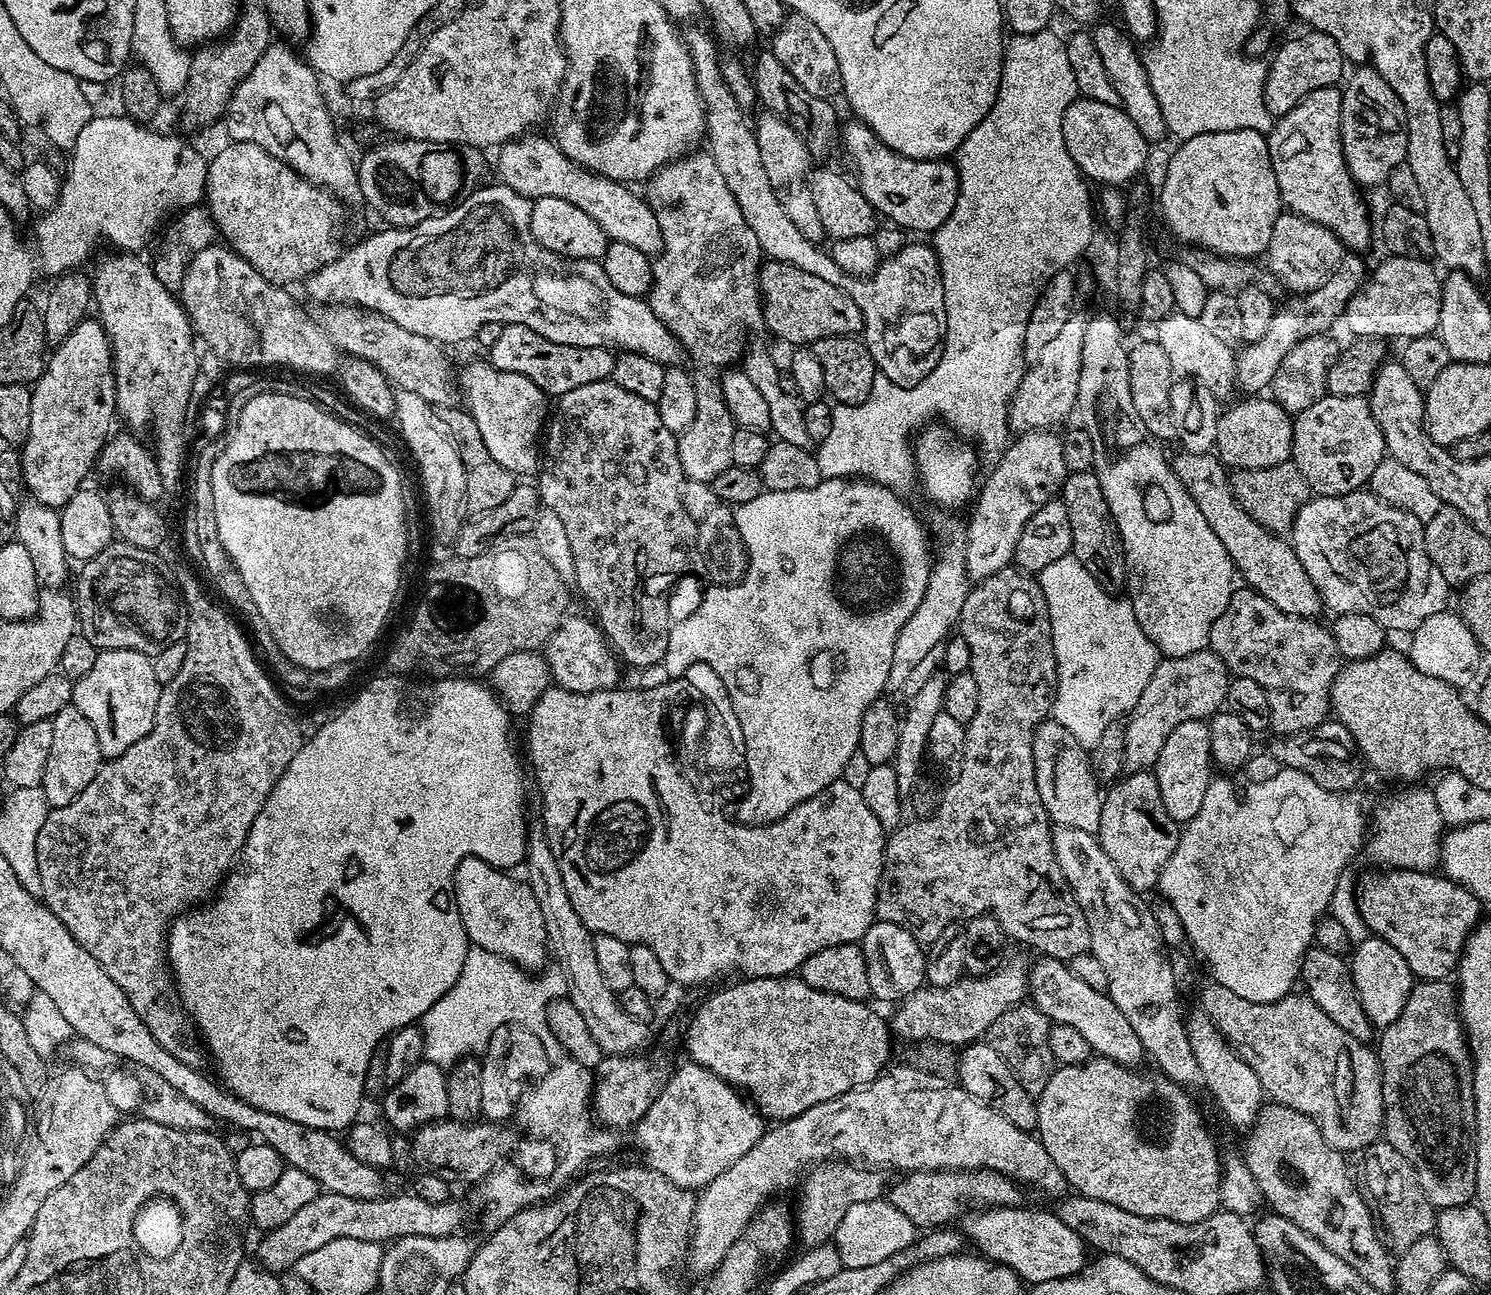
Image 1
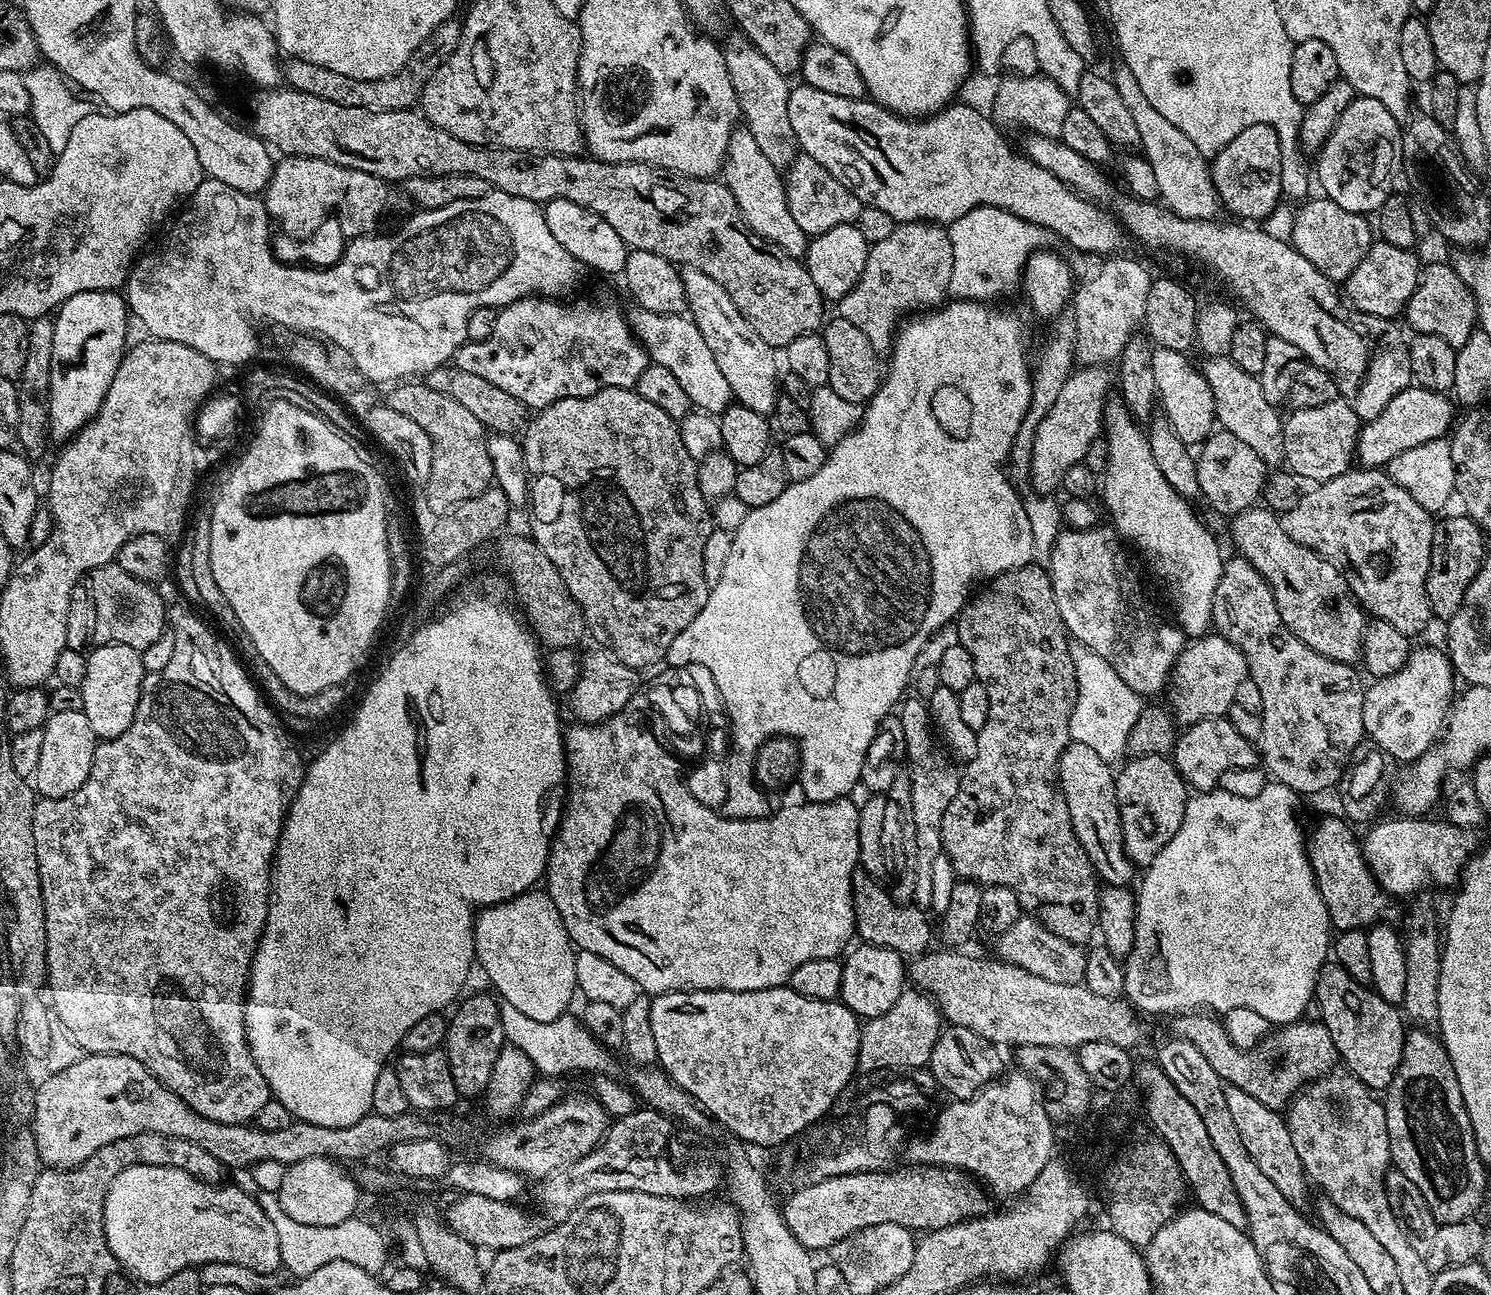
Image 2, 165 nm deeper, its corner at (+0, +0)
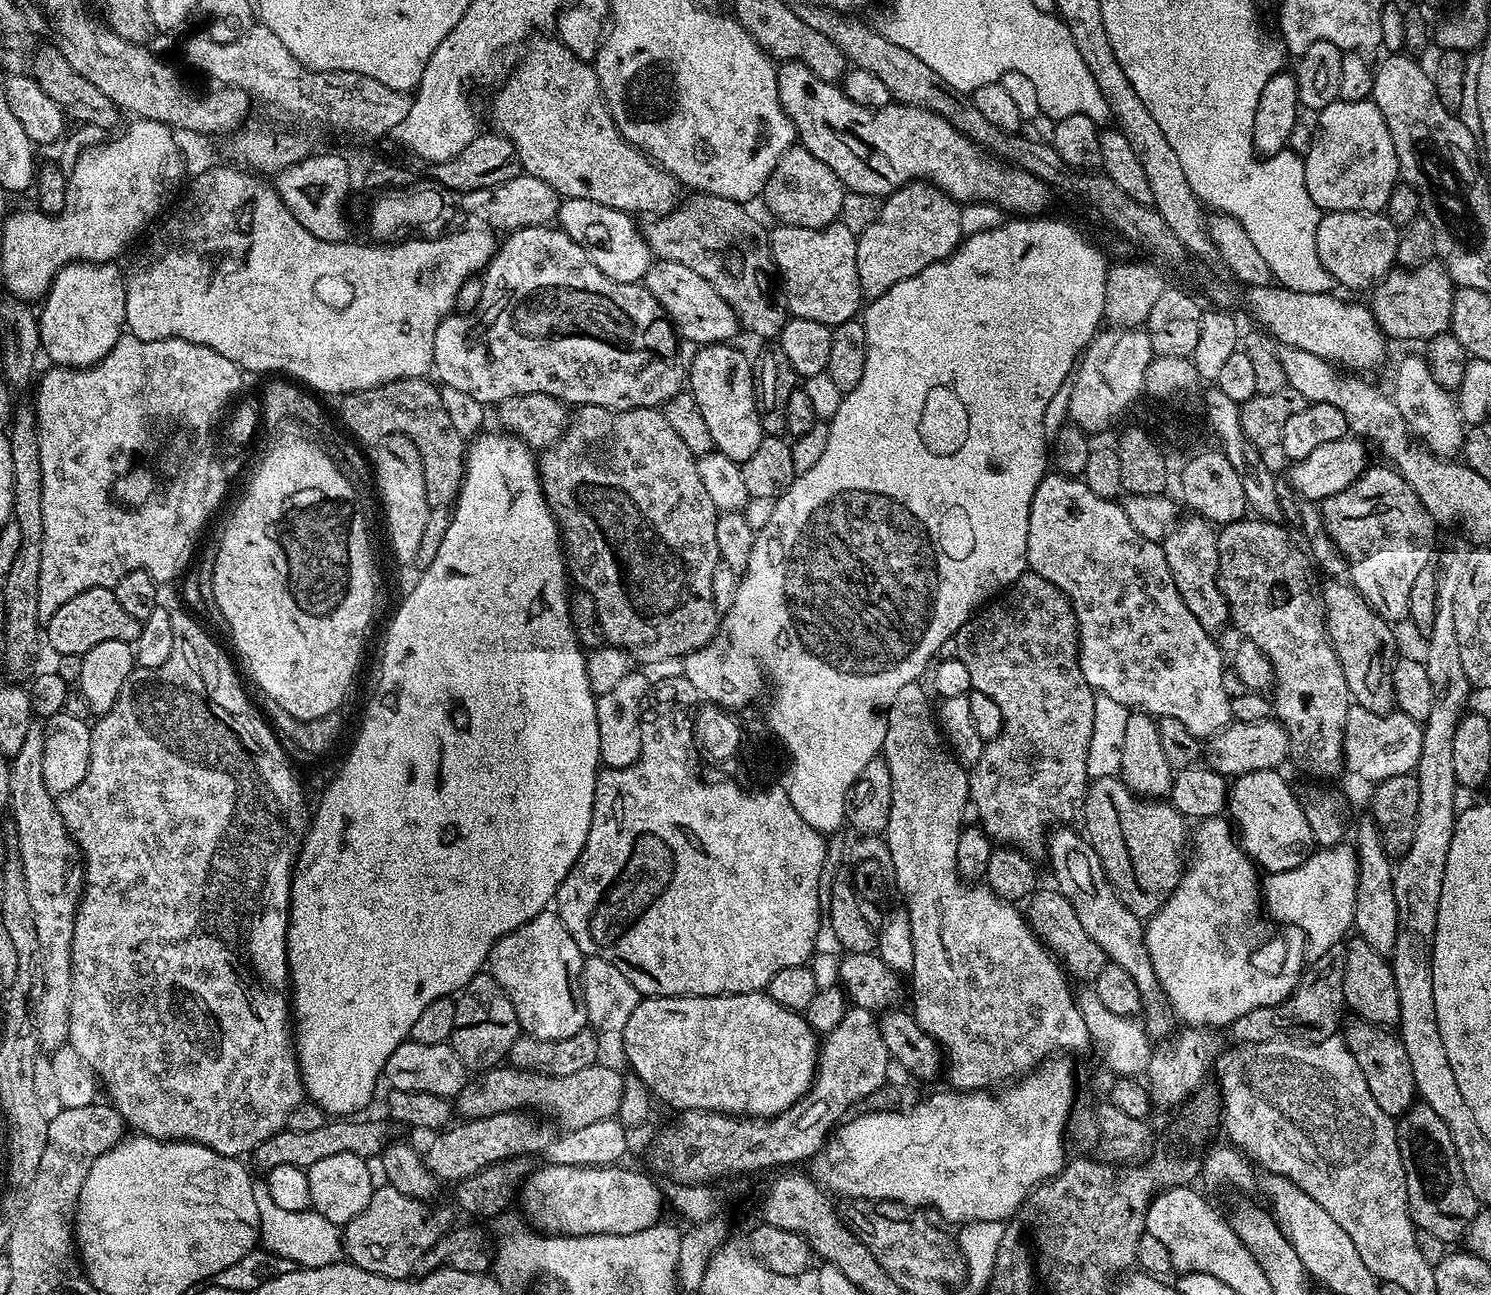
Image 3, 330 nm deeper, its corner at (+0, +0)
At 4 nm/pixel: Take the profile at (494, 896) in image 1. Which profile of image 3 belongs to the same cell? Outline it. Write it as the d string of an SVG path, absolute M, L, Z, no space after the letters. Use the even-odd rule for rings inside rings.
M555 910L539 912L530 922L497 940L486 968L510 998L523 1035L561 1040L585 1031L588 1015L580 981L584 957Z

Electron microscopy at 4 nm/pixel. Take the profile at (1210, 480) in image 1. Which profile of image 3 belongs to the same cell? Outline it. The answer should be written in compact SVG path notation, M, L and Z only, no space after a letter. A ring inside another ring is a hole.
M1329 579L1327 583L1322 588L1324 618L1328 622L1328 636L1346 674L1346 686L1350 686L1353 701L1371 712L1393 711L1396 699L1392 668L1398 659L1393 625L1351 583L1343 579Z

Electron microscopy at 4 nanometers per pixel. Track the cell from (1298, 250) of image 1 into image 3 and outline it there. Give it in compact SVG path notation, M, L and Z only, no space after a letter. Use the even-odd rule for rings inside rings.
M1383 211L1378 212L1324 212L1318 222L1316 249L1322 266L1333 281L1344 288L1367 293L1380 279L1393 271L1400 228Z

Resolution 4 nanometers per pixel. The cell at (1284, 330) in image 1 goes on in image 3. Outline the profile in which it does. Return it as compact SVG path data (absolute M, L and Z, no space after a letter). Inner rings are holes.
M1430 259L1417 268L1397 267L1371 289L1371 296L1372 316L1384 331L1385 337L1427 342L1438 334L1449 331L1454 306L1454 285L1439 259Z

